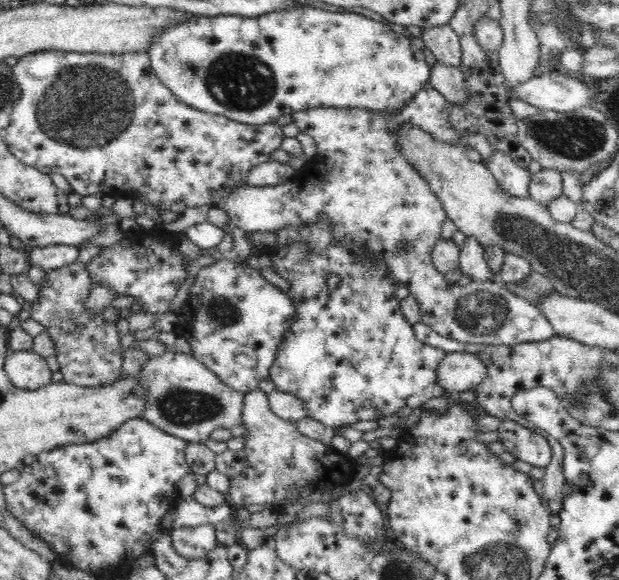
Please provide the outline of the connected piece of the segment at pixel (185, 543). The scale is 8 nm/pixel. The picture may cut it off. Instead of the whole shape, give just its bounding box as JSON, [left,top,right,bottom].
[171,524,218,559]

